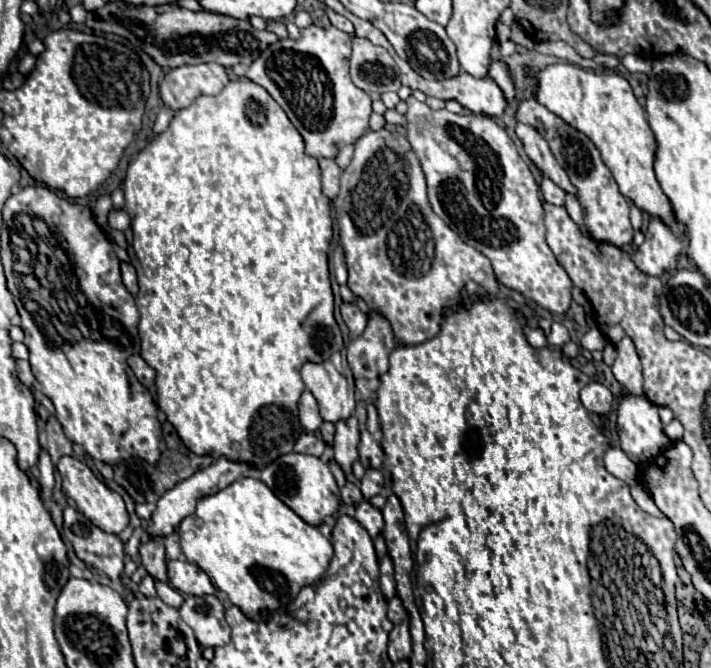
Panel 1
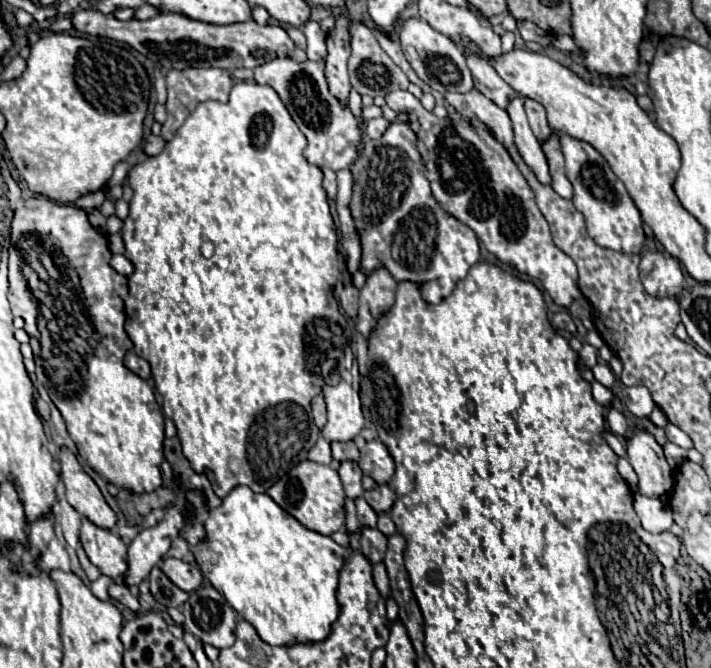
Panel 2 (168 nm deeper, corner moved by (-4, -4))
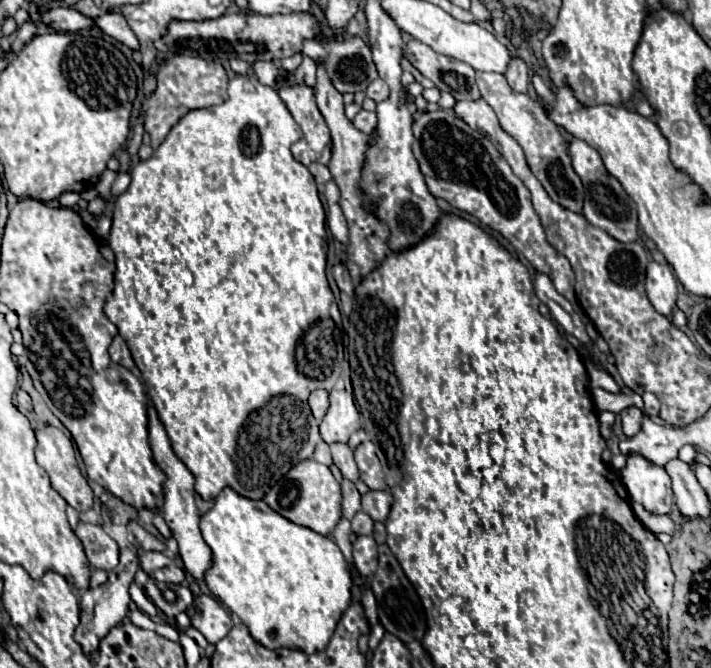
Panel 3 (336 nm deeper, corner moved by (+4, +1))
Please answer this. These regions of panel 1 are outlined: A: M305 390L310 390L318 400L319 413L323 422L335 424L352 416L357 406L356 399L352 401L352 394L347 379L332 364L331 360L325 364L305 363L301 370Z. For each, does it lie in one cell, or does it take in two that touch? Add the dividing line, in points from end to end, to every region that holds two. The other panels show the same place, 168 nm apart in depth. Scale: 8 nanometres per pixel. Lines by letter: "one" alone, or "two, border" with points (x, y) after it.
A: one

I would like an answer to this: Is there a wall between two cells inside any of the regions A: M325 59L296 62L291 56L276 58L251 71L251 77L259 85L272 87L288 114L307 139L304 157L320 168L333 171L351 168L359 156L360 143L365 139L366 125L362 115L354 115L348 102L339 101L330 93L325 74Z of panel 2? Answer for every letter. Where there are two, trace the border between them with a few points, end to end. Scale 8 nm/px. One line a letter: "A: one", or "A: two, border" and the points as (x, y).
A: one

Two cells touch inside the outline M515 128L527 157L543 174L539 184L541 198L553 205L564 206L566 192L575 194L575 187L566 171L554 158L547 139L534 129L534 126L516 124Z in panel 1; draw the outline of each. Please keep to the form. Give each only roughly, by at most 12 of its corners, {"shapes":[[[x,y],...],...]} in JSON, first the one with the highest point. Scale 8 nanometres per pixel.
{"shapes":[[[516,124],[527,157],[564,192],[575,194],[547,139],[534,126]],[[543,175],[539,189],[543,200],[565,205],[566,192]]]}

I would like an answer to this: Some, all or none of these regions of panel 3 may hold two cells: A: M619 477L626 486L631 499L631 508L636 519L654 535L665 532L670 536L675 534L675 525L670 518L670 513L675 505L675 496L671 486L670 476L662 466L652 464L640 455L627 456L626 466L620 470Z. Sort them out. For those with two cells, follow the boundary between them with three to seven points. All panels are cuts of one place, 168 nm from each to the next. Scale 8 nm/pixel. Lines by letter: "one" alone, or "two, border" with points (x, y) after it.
A: two, border (631, 501), (636, 501), (651, 513), (669, 515)

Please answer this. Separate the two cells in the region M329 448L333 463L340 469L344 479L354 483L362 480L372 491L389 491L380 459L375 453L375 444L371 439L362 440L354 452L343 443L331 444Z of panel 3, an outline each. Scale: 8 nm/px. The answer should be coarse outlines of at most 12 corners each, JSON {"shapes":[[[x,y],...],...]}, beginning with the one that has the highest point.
{"shapes":[[[371,439],[353,454],[359,480],[372,491],[389,491]],[[347,444],[329,445],[333,463],[344,479],[359,481],[353,450]]]}

